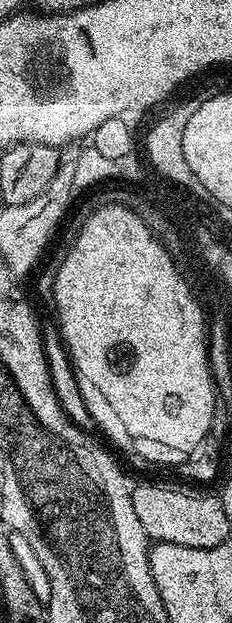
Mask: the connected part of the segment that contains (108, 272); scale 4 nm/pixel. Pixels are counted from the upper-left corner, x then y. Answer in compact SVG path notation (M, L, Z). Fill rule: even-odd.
M124 204L102 206L100 210L93 211L89 217L83 218L81 225L84 226L81 227L76 242L69 247L68 254L61 259L60 266L56 269L56 278L52 281L56 317L60 320L59 336L68 350L77 374L87 384L98 387L98 391L106 395L106 400L114 407L122 427L133 438L149 437L155 442L178 447L179 452L185 455L210 434L208 417L212 417L212 394L215 392L204 379L204 341L200 341L200 313L196 313L196 305L192 305L192 297L188 297L188 289L184 289L183 283L176 281L176 273L172 273L172 265L168 265L168 257L160 253L160 245L156 245L156 241L148 237L148 225L140 218L135 208L129 208Z

